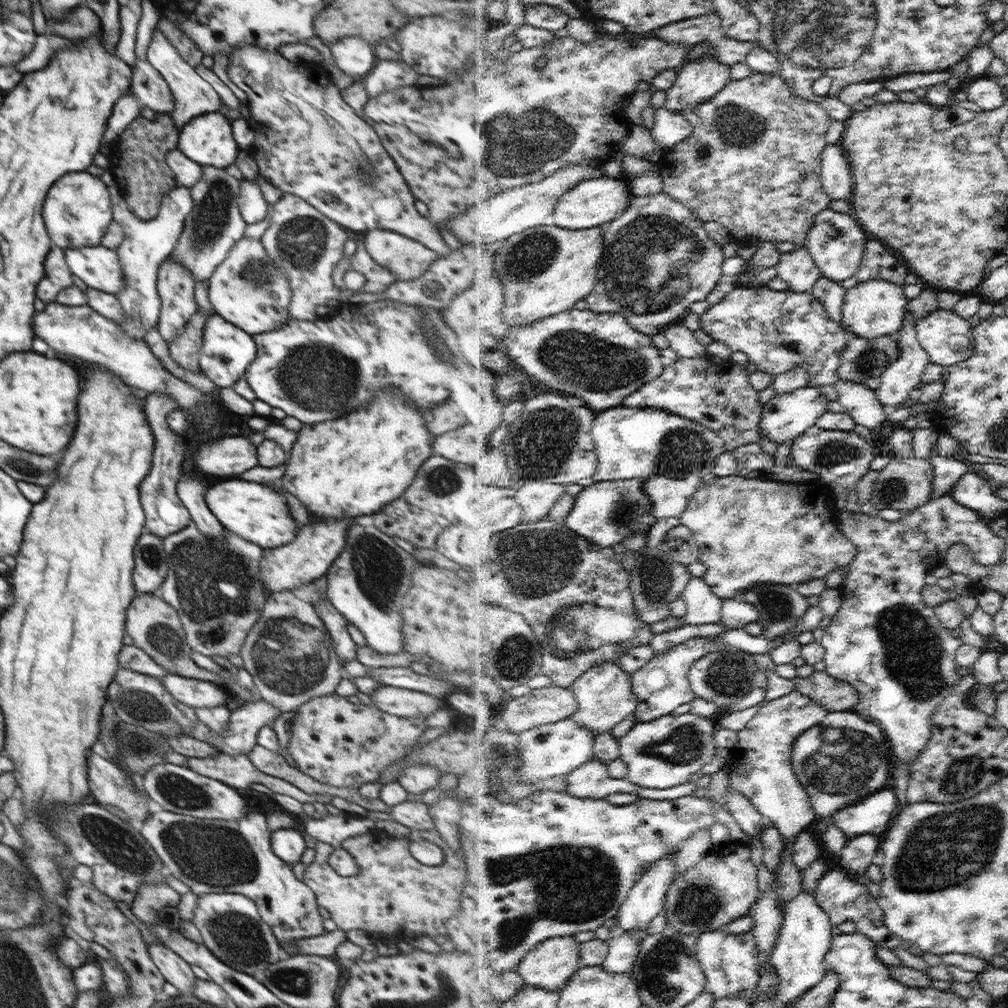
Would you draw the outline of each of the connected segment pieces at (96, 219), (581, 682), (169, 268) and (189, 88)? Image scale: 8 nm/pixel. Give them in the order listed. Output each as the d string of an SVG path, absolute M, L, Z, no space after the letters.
M86 171L66 173L50 187L42 214L52 245L63 249L98 246L113 220L111 196L100 177Z
M621 661L600 662L582 675L572 686L580 702L574 719L580 721L580 726L586 725L600 736L604 732L614 730L630 715L636 714L640 706L638 693L634 691L633 674L624 669Z
M168 258L160 263L156 291L162 306L157 329L168 344L176 339L176 335L197 311L194 290L194 275L180 261Z
M158 28L153 32L147 52L147 61L160 72L173 94L176 105L169 116L174 120L174 126L178 128L178 131L193 118L219 110L221 101L216 90L195 72L195 68L186 63Z

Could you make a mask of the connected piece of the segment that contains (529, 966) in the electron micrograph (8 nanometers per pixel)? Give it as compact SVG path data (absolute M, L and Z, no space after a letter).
M574 936L552 937L528 953L519 972L528 985L546 988L552 992L564 990L583 966L582 944L583 942L578 942Z

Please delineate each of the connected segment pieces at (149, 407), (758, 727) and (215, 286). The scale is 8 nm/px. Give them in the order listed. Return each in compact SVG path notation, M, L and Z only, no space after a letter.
M154 393L144 396L144 412L146 413L152 433L154 433L153 461L150 472L144 478L140 486L140 503L145 515L146 532L158 537L166 537L183 530L191 521L191 515L185 505L177 496L178 478L180 478L180 464L184 460L187 444L184 436L176 434L169 426L166 416L176 411L176 399L168 397L164 393Z
M796 690L788 697L773 700L762 707L758 713L739 732L740 740L733 749L732 761L726 768L731 775L731 786L740 789L740 792L748 795L758 810L766 816L766 819L780 829L785 836L787 845L794 845L798 837L812 825L817 825L817 810L813 805L810 792L798 777L794 766L794 745L802 738L806 731L821 725L830 714L830 709L822 703L816 702L812 697L806 696Z
M244 236L208 279L208 298L216 315L248 334L262 334L276 330L290 320L288 305L292 291L287 279L288 276L268 258L262 242Z

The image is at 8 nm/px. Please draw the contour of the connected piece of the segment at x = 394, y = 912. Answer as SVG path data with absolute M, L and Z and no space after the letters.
M404 837L398 838L398 866L358 866L357 874L344 877L328 863L328 857L334 852L334 848L326 842L318 841L314 860L307 866L302 882L312 889L316 902L330 912L332 920L344 931L366 930L372 936L386 938L394 934L407 941L412 941L419 935L447 935L444 922L450 920L450 916L456 916L458 910L462 910L460 900L466 884L466 863L450 847L442 846L446 854L443 862L437 866L424 865L412 856L408 850L409 843Z

